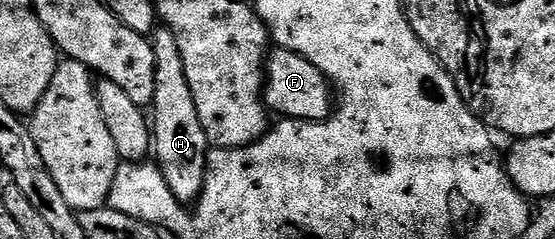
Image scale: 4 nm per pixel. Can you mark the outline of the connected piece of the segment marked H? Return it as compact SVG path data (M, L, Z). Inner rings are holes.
M160 28L151 35L154 48L154 100L150 107L150 125L154 139L154 162L159 166L170 192L179 202L195 203L204 191L204 181L208 171L208 137L202 132L202 120L198 120L198 107L190 92L186 78L181 49L174 33Z

